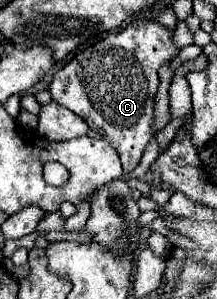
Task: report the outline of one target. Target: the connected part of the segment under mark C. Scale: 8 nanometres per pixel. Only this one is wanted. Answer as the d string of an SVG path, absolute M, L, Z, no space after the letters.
M135 19L119 33L107 33L101 41L77 53L55 73L49 91L59 105L71 109L89 129L99 131L101 137L111 143L121 159L123 171L129 173L139 165L153 137L153 103L159 85L157 69L177 53L179 49L173 43L173 35L157 21Z

